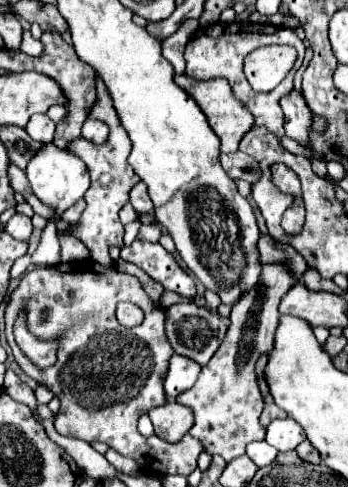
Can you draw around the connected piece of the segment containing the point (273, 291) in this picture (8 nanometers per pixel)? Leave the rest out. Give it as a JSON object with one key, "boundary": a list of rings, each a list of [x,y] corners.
{"boundary":[[[262,265],[258,285],[254,285],[254,289],[246,291],[234,303],[230,313],[232,323],[220,349],[214,353],[212,361],[202,367],[196,385],[178,395],[176,401],[190,407],[196,415],[196,423],[192,425],[190,435],[196,437],[204,445],[204,451],[208,451],[210,455],[220,455],[222,459],[230,461],[244,455],[248,443],[264,439],[266,431],[258,423],[264,399],[258,387],[256,363],[274,347],[274,329],[278,327],[280,319],[280,299],[296,283],[298,279],[294,277],[294,273],[290,273],[288,265]]]}

